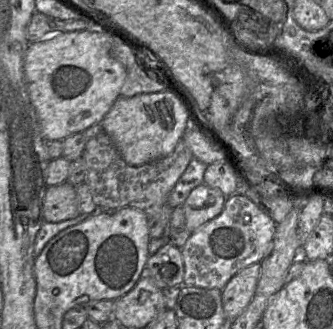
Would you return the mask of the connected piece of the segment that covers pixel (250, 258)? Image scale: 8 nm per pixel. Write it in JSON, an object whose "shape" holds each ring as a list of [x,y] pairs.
{"shape":[[[234,193],[228,196],[222,212],[192,232],[181,248],[183,286],[222,290],[237,272],[263,260],[270,250],[276,225],[245,195]]]}

